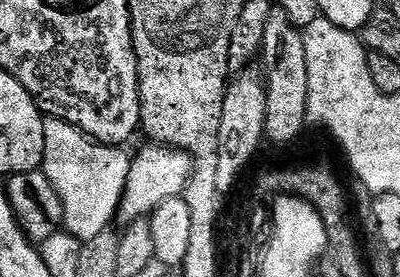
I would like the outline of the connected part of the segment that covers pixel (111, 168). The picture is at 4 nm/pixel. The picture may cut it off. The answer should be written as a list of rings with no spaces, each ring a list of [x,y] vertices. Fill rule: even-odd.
[[[55,117],[44,120],[44,159],[42,172],[48,175],[48,183],[56,187],[56,195],[60,195],[60,203],[64,203],[64,229],[76,240],[83,242],[96,239],[100,231],[111,228],[118,216],[118,204],[124,195],[124,187],[130,170],[129,152],[122,147],[100,145],[93,137],[86,136],[76,127],[64,123]]]

